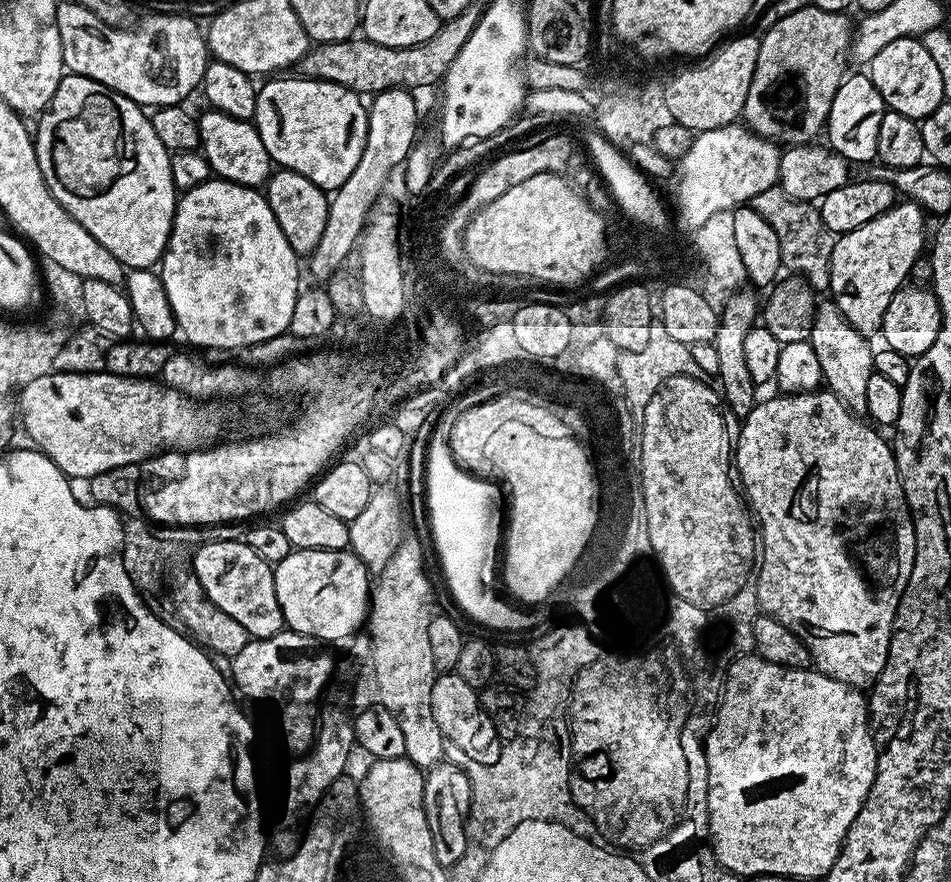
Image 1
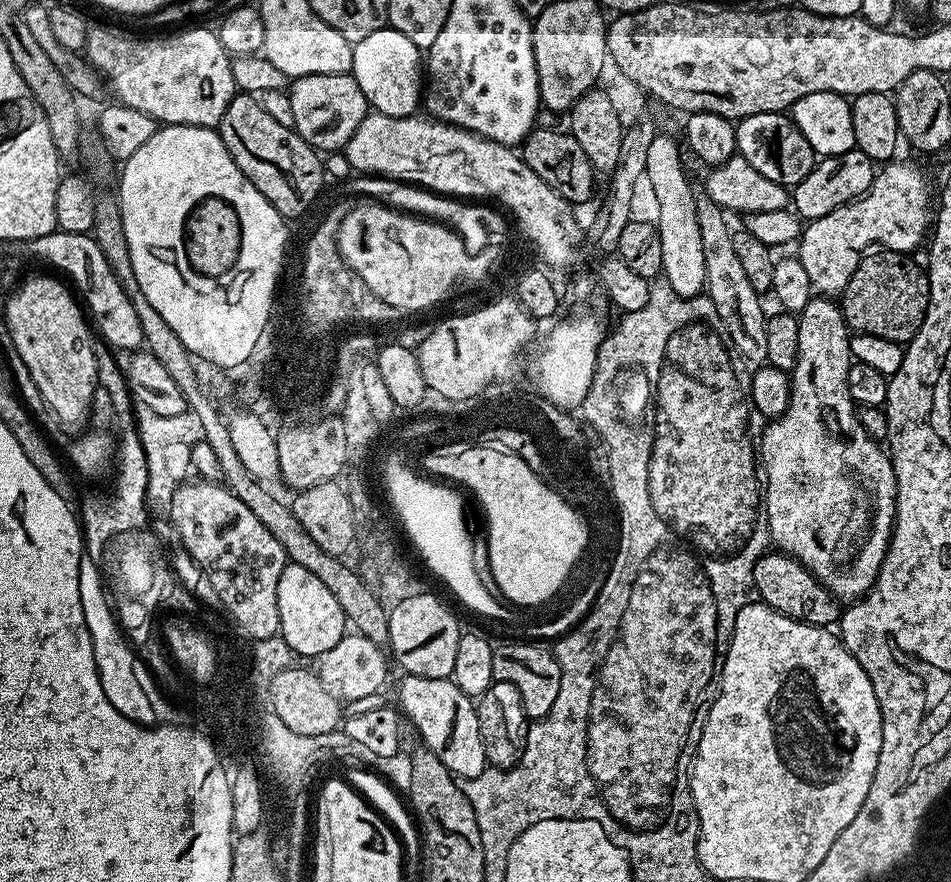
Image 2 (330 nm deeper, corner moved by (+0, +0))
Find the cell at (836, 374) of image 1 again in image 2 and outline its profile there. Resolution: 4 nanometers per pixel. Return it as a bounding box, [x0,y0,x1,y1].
[798,159,934,298]

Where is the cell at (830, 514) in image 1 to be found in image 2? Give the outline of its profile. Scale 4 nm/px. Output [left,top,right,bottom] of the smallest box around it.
[758,298,898,602]

